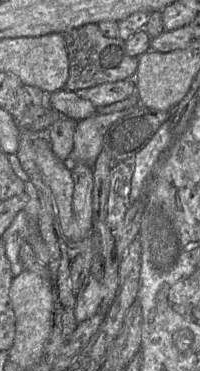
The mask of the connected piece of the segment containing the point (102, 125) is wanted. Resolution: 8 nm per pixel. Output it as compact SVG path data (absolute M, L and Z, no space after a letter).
M130 107L118 112L112 112L108 114L96 113L92 115L91 117L88 117L82 121L79 121L77 123L76 131L74 134L74 149L69 161L70 167L74 163L81 163L93 168L98 155L103 149L103 139L106 132L120 118L132 112L130 111L132 109L133 107Z

